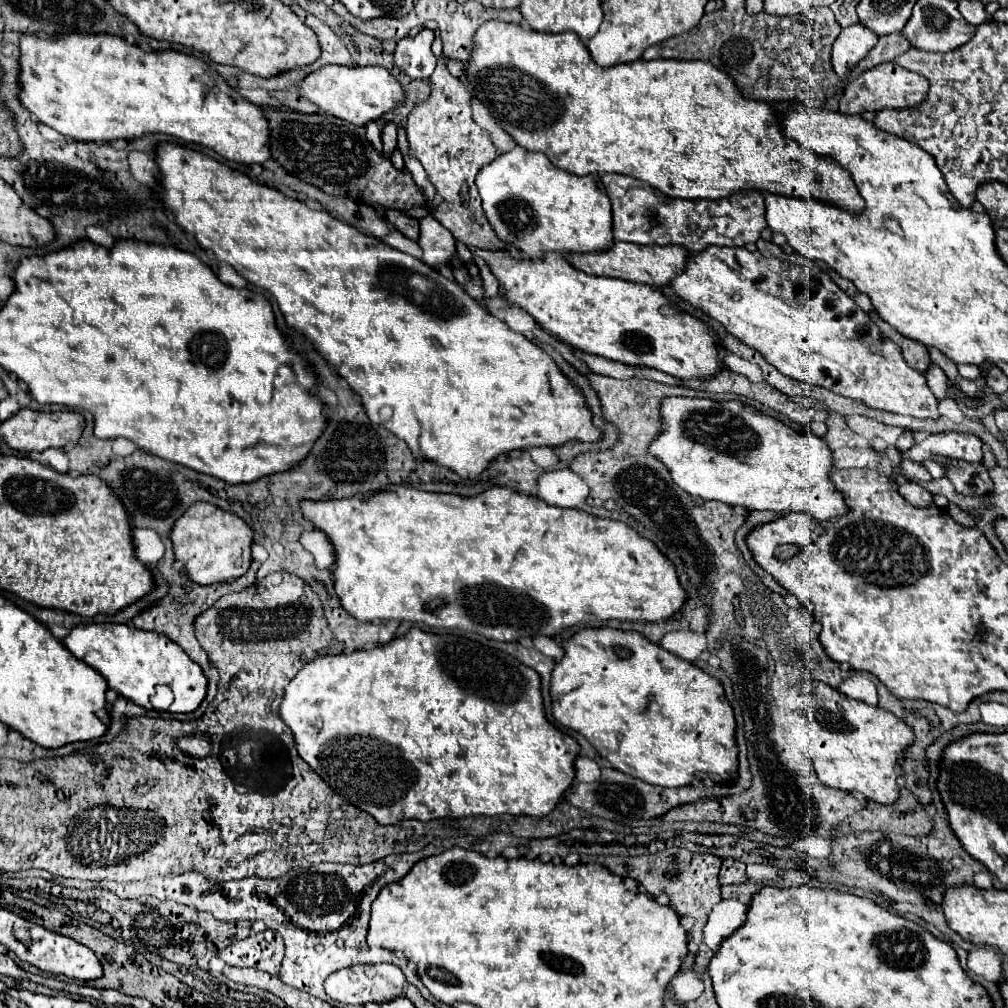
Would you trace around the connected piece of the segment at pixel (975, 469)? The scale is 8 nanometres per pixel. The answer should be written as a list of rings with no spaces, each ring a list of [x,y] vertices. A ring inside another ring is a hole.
[[[931,454],[931,460],[945,466],[945,476],[951,480],[955,490],[963,496],[987,498],[993,494],[993,480],[985,464],[969,464],[965,460],[947,458],[943,454]]]

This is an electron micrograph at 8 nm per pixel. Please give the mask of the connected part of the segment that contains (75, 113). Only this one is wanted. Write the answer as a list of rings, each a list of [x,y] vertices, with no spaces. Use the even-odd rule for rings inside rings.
[[[21,34],[19,38],[19,102],[41,124],[51,126],[73,140],[107,142],[113,138],[131,140],[147,132],[161,132],[185,142],[215,150],[227,160],[239,164],[263,164],[269,160],[269,124],[259,106],[241,98],[231,86],[205,62],[177,50],[145,52],[137,44],[111,34],[61,34],[57,38],[37,38]]]

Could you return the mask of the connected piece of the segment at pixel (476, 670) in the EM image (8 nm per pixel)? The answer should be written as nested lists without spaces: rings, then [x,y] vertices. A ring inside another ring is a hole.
[[[411,628],[407,634],[393,638],[383,646],[371,650],[355,650],[351,654],[319,656],[309,660],[299,674],[287,684],[283,700],[279,704],[281,720],[291,728],[295,748],[299,756],[329,784],[333,792],[343,796],[349,804],[369,812],[379,824],[397,824],[407,818],[435,820],[435,818],[465,818],[465,816],[501,816],[501,814],[529,814],[547,816],[565,790],[573,782],[573,760],[579,754],[579,744],[549,724],[543,712],[539,676],[529,666],[521,664],[513,656],[477,644],[465,636],[453,634],[429,634],[419,628]]]

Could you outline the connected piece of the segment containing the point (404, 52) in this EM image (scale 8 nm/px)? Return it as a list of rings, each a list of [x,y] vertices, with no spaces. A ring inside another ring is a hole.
[[[423,28],[415,36],[405,36],[397,40],[397,48],[393,52],[395,66],[411,78],[429,78],[437,64],[437,58],[431,52],[433,38],[433,30]]]

